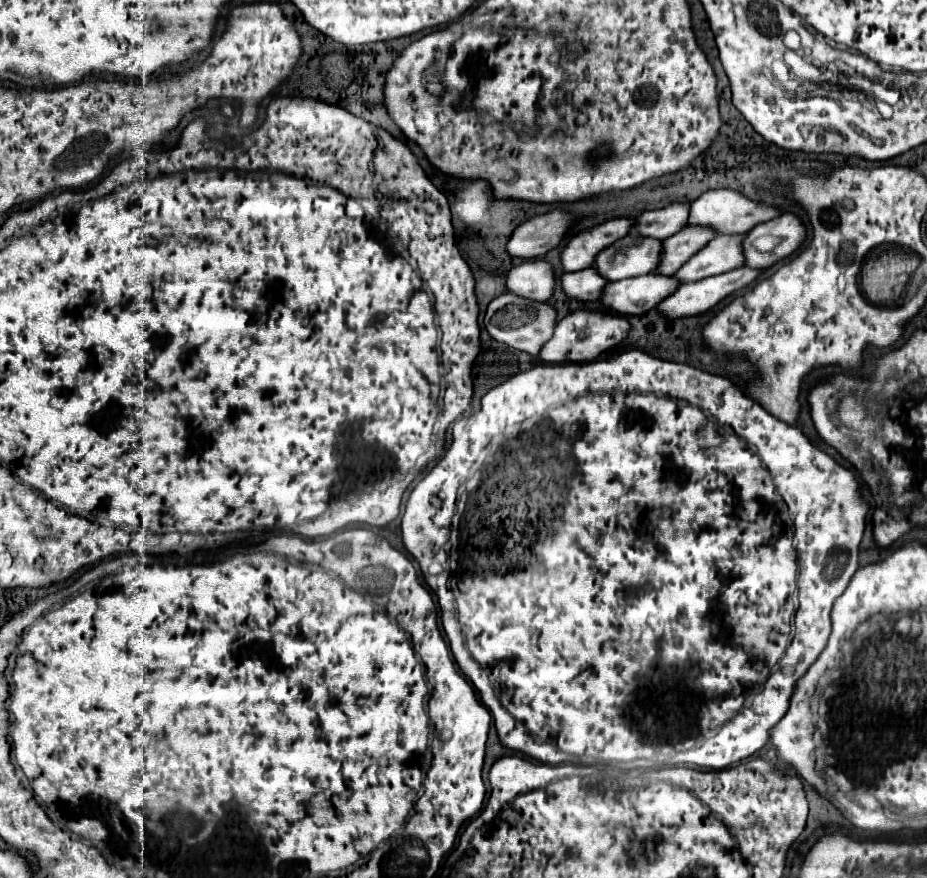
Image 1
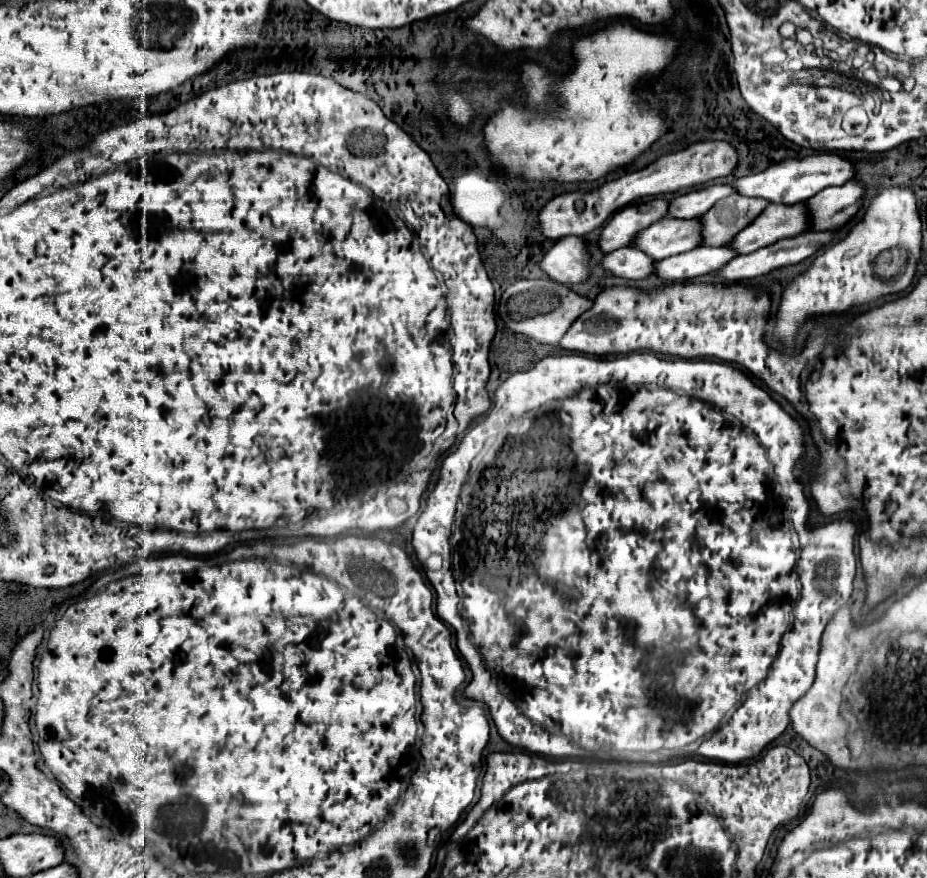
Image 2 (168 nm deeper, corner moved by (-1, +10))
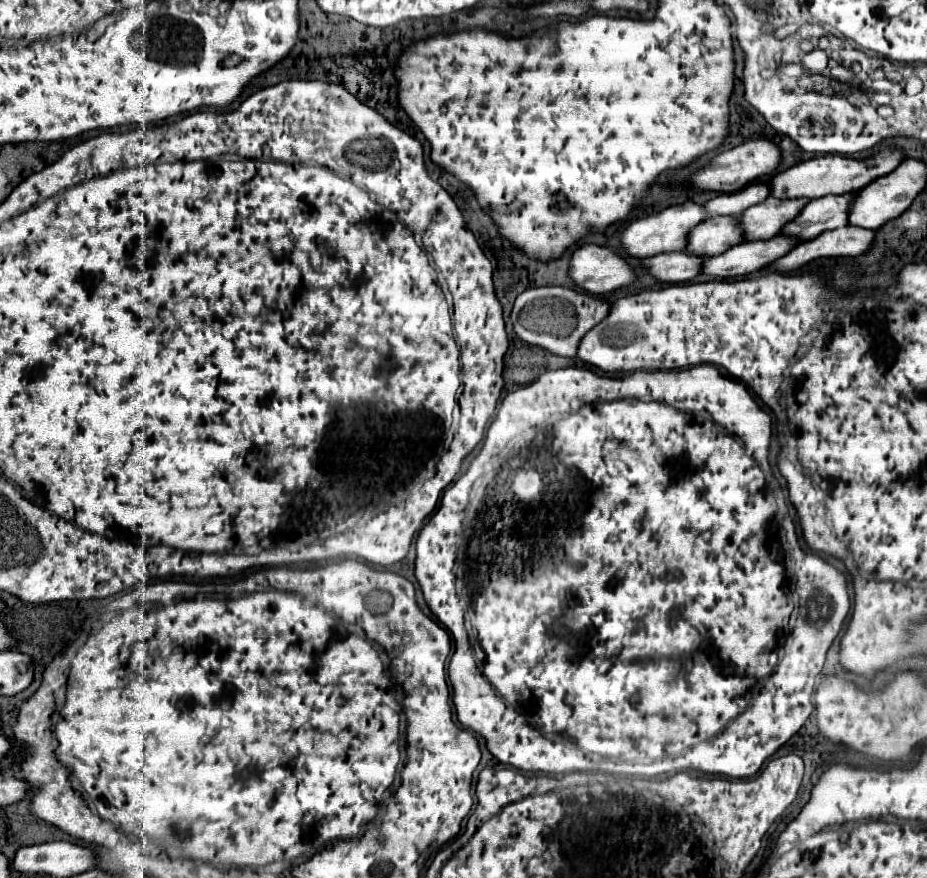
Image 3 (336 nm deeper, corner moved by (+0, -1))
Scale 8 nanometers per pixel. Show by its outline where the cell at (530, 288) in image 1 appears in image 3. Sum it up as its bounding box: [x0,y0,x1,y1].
[570,245,636,295]

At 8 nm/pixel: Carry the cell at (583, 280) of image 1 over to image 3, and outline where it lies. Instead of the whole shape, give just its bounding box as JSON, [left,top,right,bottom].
[644,251,704,283]

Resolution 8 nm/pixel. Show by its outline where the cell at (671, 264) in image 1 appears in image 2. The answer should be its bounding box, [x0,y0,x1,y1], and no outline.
[699,194,767,246]

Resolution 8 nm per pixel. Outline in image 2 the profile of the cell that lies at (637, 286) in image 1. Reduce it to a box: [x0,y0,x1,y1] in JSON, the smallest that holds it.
[653,248,735,282]

